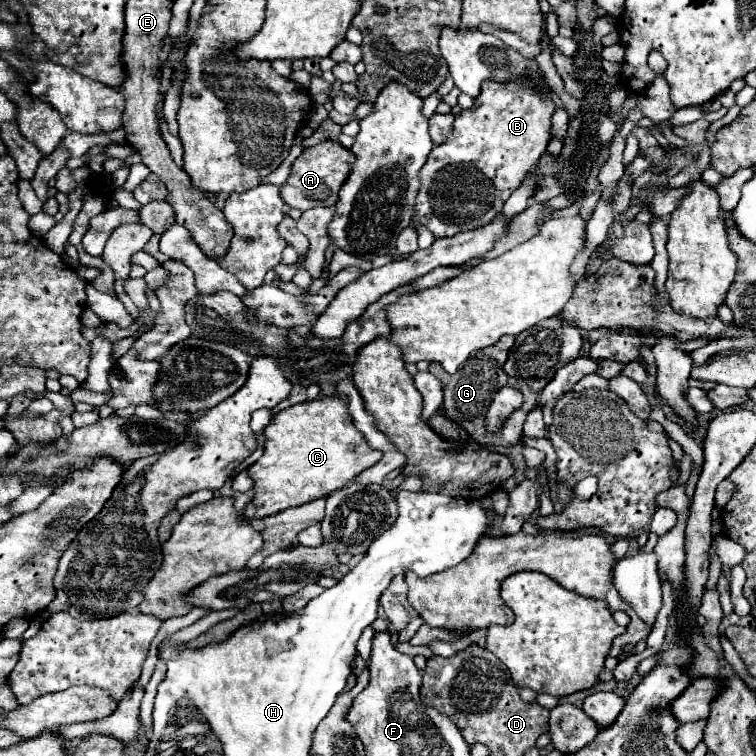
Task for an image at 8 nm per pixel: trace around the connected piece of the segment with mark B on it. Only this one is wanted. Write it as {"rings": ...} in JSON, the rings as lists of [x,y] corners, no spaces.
{"rings":[[[530,73],[522,79],[510,79],[508,83],[484,81],[474,105],[456,117],[450,137],[432,149],[428,163],[422,167],[414,217],[436,237],[452,237],[456,233],[472,231],[490,223],[502,211],[504,201],[514,193],[514,189],[518,189],[528,169],[532,169],[546,151],[552,129],[550,119],[554,111],[556,103],[552,95],[546,89],[540,95],[540,87],[534,83]]]}

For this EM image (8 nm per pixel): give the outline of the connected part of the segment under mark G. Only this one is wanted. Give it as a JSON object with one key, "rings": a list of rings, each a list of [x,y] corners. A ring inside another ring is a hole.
{"rings":[[[502,337],[498,343],[490,345],[490,347],[484,347],[480,351],[476,351],[468,361],[464,361],[458,371],[454,375],[446,373],[440,363],[430,363],[430,373],[434,377],[438,377],[442,381],[442,389],[444,389],[444,403],[442,403],[442,415],[454,423],[458,423],[460,427],[464,427],[470,435],[470,439],[474,443],[478,443],[480,447],[496,447],[496,445],[502,445],[502,447],[512,447],[516,443],[520,443],[520,437],[522,437],[522,425],[524,425],[524,415],[530,411],[532,405],[538,403],[536,399],[536,393],[528,389],[528,385],[520,383],[518,379],[510,379],[500,365],[504,365],[506,357],[508,357],[508,351],[514,343],[514,337]],[[504,385],[512,385],[516,389],[520,389],[524,393],[524,403],[520,409],[516,409],[502,425],[500,431],[496,433],[490,433],[484,425],[484,417],[486,417],[486,411],[492,403],[492,393]]]}

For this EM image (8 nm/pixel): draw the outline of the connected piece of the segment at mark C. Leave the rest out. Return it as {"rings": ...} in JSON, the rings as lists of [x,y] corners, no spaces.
{"rings":[[[318,397],[282,409],[264,429],[264,455],[248,467],[254,479],[254,499],[244,509],[246,519],[262,519],[284,509],[330,495],[354,481],[364,469],[380,461],[382,451],[372,449],[356,429],[346,397]]]}

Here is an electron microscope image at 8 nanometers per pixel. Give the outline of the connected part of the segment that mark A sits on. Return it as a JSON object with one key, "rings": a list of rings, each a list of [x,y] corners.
{"rings":[[[332,139],[320,141],[314,147],[306,147],[302,155],[292,163],[286,185],[280,187],[282,201],[300,211],[308,211],[314,207],[332,207],[338,201],[338,191],[348,177],[352,159],[354,159],[352,151],[344,149],[338,141],[332,141]]]}

